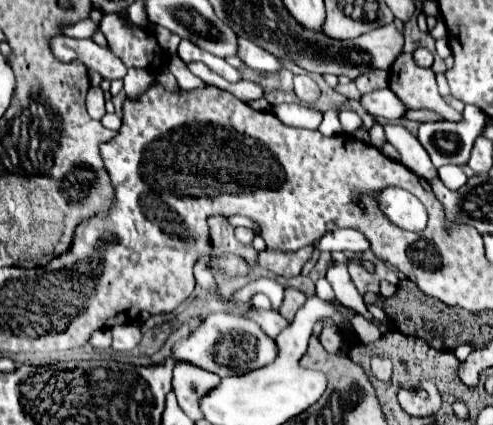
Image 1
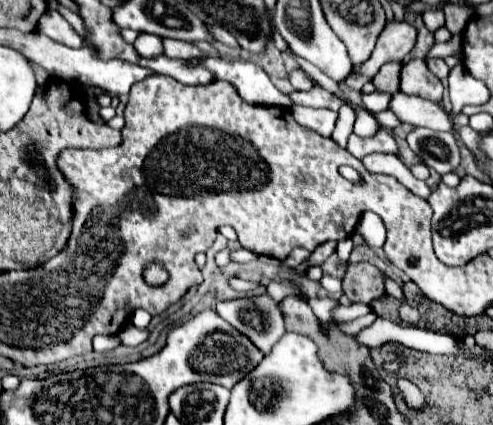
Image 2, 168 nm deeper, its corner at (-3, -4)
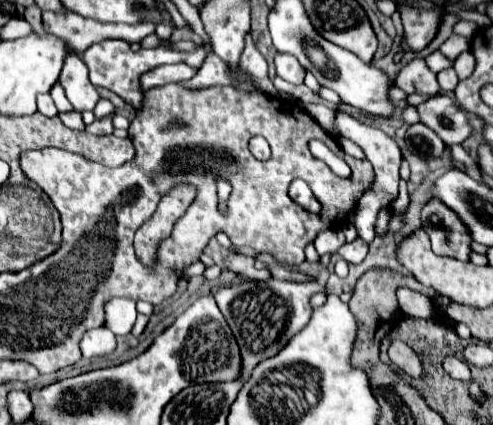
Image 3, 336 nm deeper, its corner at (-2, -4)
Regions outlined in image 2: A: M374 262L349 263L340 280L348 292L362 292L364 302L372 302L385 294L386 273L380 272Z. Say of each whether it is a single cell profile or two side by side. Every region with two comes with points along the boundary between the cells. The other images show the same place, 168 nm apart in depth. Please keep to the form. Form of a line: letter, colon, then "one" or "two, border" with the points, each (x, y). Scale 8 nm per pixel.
A: one

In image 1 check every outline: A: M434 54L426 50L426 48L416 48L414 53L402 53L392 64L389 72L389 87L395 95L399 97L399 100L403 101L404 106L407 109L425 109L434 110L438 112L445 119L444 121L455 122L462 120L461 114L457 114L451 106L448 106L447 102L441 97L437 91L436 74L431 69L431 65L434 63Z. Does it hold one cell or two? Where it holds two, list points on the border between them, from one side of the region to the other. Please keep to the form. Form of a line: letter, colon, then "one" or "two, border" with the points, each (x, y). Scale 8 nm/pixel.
A: two, border (413, 53), (413, 59), (418, 65), (430, 68)

